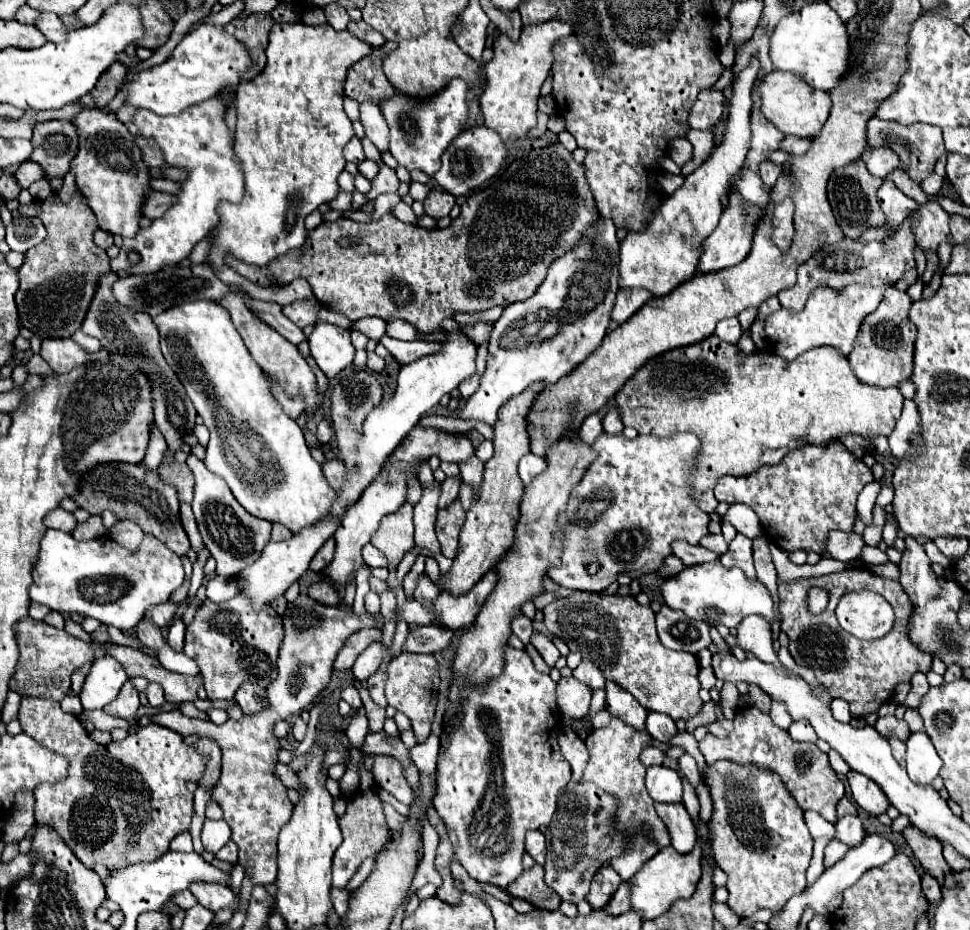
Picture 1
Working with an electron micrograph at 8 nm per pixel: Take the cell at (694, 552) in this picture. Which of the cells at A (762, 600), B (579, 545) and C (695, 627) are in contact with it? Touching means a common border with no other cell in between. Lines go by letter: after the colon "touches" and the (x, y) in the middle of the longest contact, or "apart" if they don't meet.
A: touches (701, 563)
B: touches (686, 543)
C: apart

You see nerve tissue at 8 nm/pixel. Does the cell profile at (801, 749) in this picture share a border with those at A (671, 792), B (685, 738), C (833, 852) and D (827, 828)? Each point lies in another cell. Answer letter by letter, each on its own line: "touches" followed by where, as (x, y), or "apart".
A: apart
B: touches (701, 753)
C: apart
D: touches (820, 815)

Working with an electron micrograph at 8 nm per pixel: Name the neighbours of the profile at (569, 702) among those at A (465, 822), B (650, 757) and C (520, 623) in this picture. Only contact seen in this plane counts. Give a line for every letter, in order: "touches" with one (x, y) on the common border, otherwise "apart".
A: touches (556, 702)
B: apart
C: apart

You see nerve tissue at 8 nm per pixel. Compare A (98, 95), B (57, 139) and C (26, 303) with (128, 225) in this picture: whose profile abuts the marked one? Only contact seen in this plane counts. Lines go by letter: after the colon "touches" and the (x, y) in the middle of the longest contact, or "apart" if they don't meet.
A: touches (92, 108)
B: touches (77, 145)
C: touches (89, 207)

